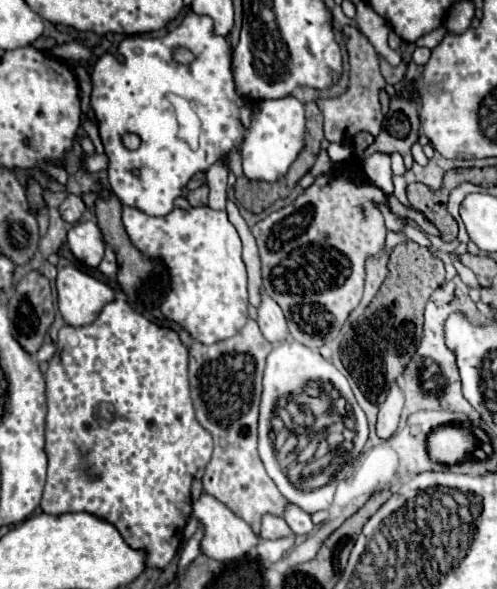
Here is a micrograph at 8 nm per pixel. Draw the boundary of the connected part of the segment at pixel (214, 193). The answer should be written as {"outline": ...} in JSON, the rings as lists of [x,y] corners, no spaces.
{"outline":[[[217,161],[207,171],[207,187],[209,187],[209,207],[223,211],[225,209],[225,189],[227,189],[227,165],[225,165],[225,161]]]}

